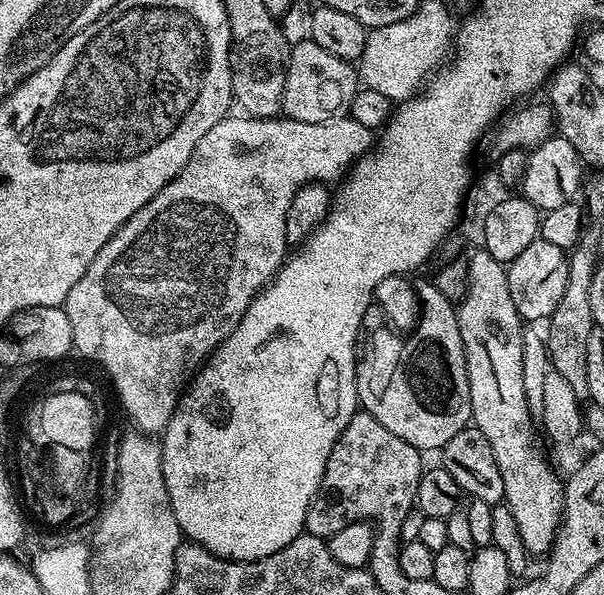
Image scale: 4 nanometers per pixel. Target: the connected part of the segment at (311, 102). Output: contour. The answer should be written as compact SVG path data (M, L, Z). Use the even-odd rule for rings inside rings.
M303 37L290 49L290 64L284 81L282 109L285 118L309 123L330 123L333 119L349 116L352 97L360 90L360 76L355 64L348 59L320 49L313 39Z

